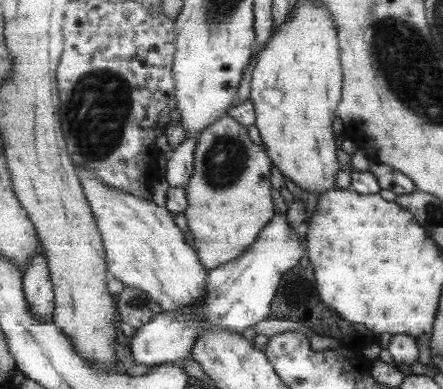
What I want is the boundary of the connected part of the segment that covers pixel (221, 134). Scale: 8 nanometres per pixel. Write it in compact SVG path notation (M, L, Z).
M225 115L202 131L197 137L195 173L186 187L188 195L188 208L185 213L187 225L195 237L195 248L200 260L207 271L223 266L243 255L262 234L262 231L276 216L275 203L273 203L273 187L271 186L271 173L273 162L264 147L255 145L249 139L247 127L239 123L234 117Z

